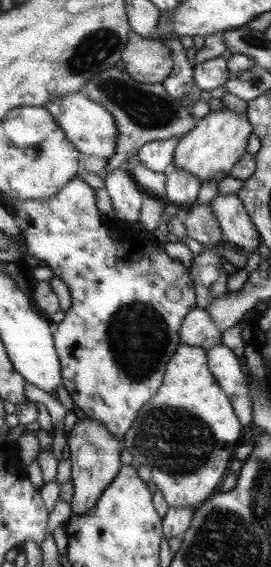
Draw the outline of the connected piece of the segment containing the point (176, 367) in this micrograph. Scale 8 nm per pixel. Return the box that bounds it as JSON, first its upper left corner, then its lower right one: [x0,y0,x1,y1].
[123,344,241,508]

